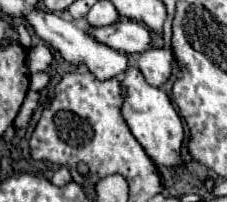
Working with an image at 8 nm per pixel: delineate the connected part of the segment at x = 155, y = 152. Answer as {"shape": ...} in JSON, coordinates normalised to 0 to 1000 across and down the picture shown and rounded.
{"shape":[[[568,327],[568,356],[551,356],[542,426],[559,436],[559,495],[542,515],[542,584],[559,624],[577,634],[586,673],[604,703],[639,733],[648,772],[736,832],[780,832],[806,812],[797,792],[797,743],[815,723],[815,644],[806,644],[806,594],[789,584],[780,545],[762,535],[744,475],[718,446],[692,446],[683,426],[656,426],[621,356],[586,327]]]}

